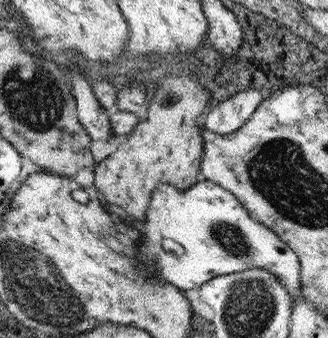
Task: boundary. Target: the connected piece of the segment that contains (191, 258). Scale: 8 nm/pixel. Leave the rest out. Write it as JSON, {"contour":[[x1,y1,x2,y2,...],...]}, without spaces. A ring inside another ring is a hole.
{"contour":[[197,179,193,185,188,185,185,191,168,183,160,183,150,193,149,203,145,212,144,233,138,234,136,265,147,276,156,281,166,281,181,291,200,287,213,277,229,275,244,269,265,268,271,275,279,279,292,299,292,303,299,297,300,265,295,253,283,245,278,235,275,235,266,225,259,223,240,204,239,198,223,189,212,181]]}

